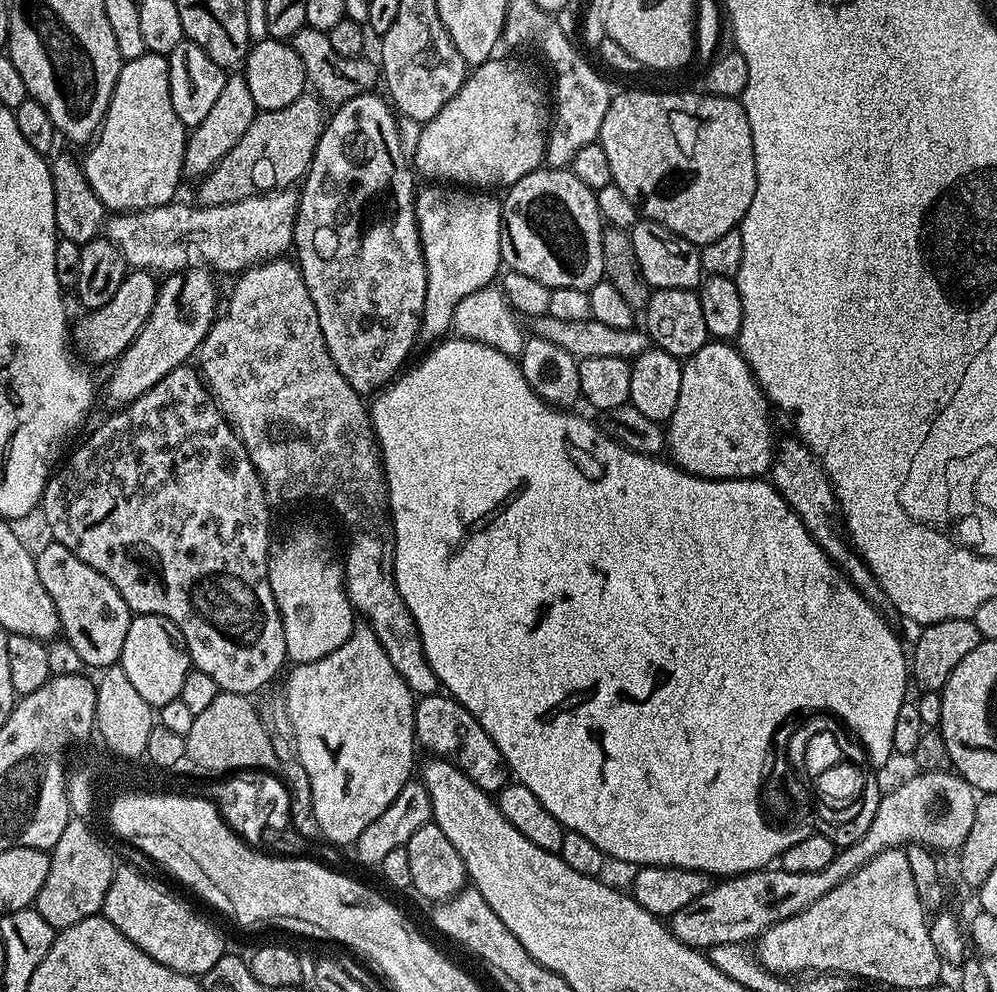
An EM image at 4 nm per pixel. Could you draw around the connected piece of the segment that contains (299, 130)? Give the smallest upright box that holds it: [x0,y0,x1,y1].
[199,94,326,206]

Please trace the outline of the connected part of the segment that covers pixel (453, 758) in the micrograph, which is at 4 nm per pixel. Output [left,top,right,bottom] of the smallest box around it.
[416,694,510,793]

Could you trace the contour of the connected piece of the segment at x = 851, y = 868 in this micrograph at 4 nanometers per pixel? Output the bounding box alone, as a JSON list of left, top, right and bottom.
[670,770,977,950]

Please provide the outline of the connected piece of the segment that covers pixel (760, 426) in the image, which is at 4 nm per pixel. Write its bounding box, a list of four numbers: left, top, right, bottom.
[666,342,774,480]

